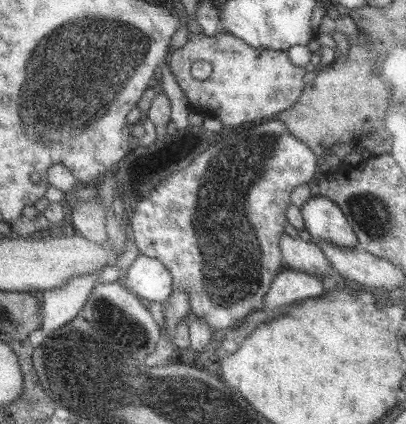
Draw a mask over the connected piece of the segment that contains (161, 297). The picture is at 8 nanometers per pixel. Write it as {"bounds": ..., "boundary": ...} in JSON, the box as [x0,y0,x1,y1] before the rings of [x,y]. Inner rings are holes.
{"bounds":[118,254,173,303],"boundary":[[[138,254],[126,270],[126,277],[118,279],[121,286],[146,302],[162,303],[173,290],[172,278],[162,262]]]}

